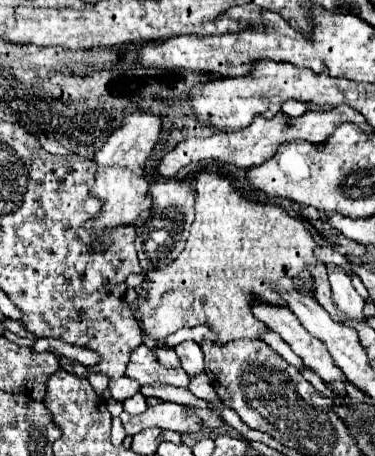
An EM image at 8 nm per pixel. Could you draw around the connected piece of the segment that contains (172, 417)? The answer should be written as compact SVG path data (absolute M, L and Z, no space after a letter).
M160 402L158 406L150 406L144 414L138 416L122 412L120 420L126 428L126 434L130 436L146 428L162 428L162 430L174 430L186 434L196 434L206 428L204 422L194 414L192 406L180 406L174 402Z

